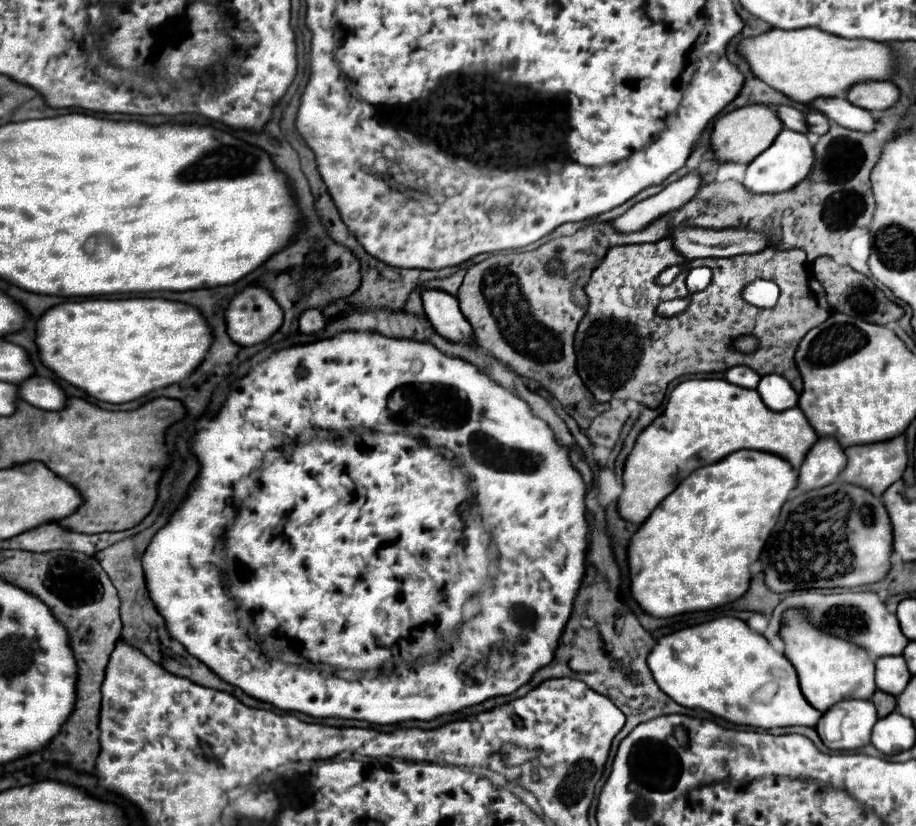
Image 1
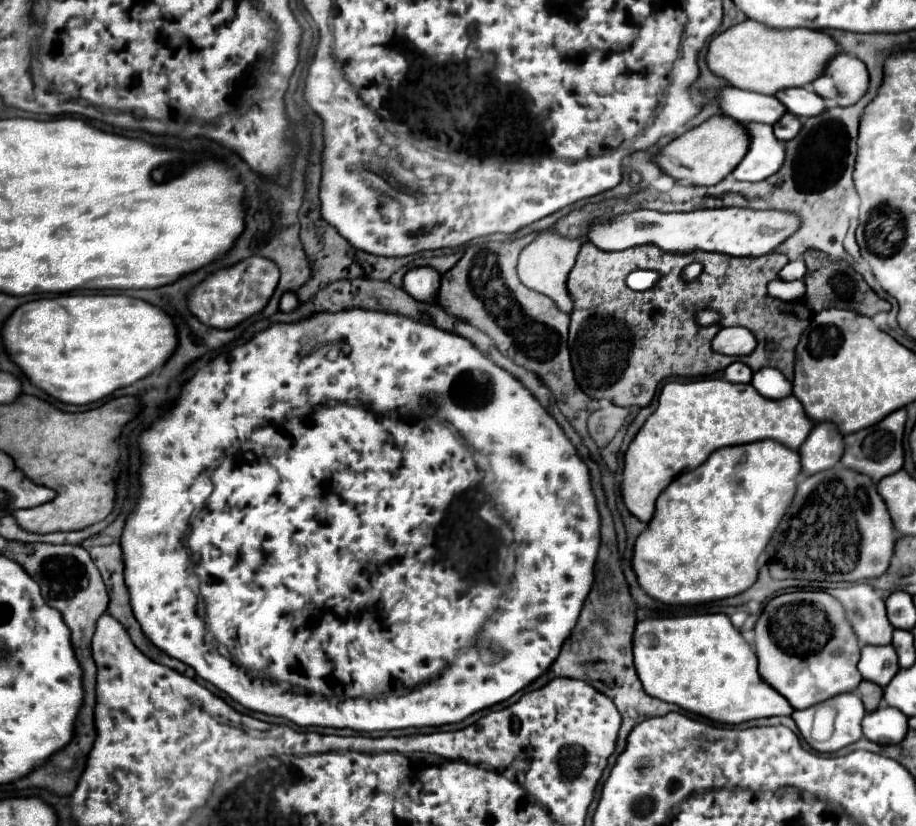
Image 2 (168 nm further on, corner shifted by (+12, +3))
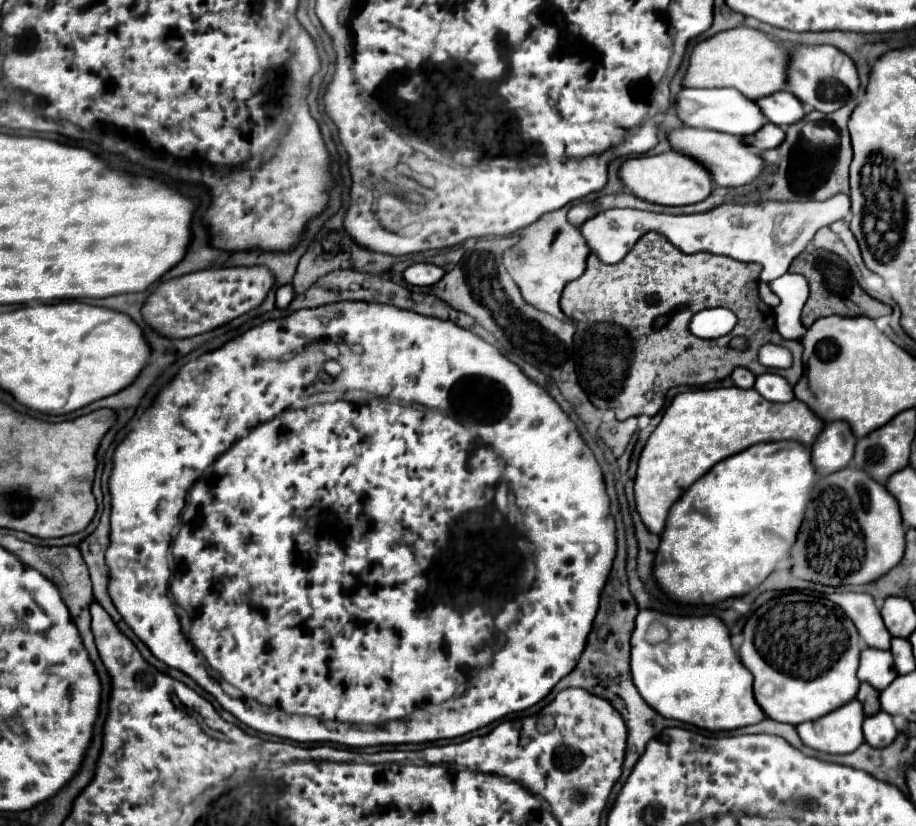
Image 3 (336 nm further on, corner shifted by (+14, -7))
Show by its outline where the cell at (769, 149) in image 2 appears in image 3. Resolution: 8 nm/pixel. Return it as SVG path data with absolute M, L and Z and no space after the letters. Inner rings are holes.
M685 127L685 129L671 131L669 141L671 141L673 149L679 149L685 155L701 159L701 163L711 171L717 187L749 185L761 175L761 171L765 167L765 161L761 159L761 155L755 153L755 151L749 151L749 145L745 143L745 139L737 137L737 135L725 135L725 133L719 133L719 131Z

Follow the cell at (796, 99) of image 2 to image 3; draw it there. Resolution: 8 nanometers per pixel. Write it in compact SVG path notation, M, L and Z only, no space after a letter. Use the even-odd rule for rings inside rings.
M779 91L765 99L757 99L757 105L761 107L767 121L771 121L773 125L779 125L779 127L799 123L807 115L803 103L789 91Z

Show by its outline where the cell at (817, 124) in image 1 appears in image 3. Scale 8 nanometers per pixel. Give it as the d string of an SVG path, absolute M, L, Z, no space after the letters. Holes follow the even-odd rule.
M767 123L755 135L745 137L745 141L759 151L767 151L767 149L773 149L785 141L785 131L781 127L773 127L773 123Z

